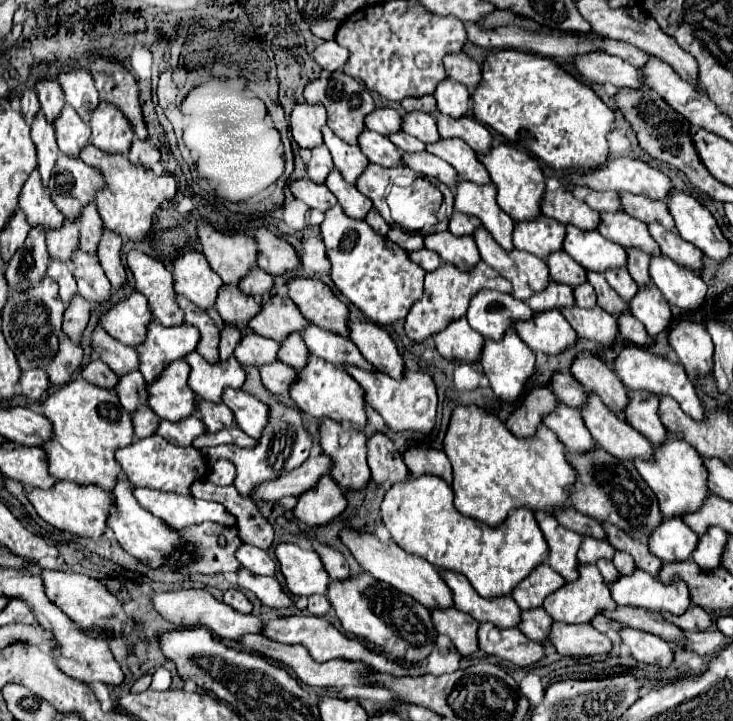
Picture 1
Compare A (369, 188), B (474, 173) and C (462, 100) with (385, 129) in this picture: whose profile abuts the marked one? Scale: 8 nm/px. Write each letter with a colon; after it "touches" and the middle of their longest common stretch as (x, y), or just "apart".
A: apart
B: apart
C: apart

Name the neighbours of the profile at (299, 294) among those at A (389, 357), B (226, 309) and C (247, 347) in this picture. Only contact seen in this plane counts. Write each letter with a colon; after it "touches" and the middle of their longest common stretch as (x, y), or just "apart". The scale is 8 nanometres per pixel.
A: touches (349, 327)
B: apart
C: apart

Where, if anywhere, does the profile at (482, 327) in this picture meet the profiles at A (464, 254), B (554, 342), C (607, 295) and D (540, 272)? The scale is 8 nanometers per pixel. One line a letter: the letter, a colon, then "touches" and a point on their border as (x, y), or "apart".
A: apart
B: touches (523, 321)
C: apart
D: touches (518, 298)

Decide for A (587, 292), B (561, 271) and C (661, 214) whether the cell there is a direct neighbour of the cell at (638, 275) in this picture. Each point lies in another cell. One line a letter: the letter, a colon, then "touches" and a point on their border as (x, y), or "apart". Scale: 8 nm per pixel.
A: apart
B: apart
C: apart

